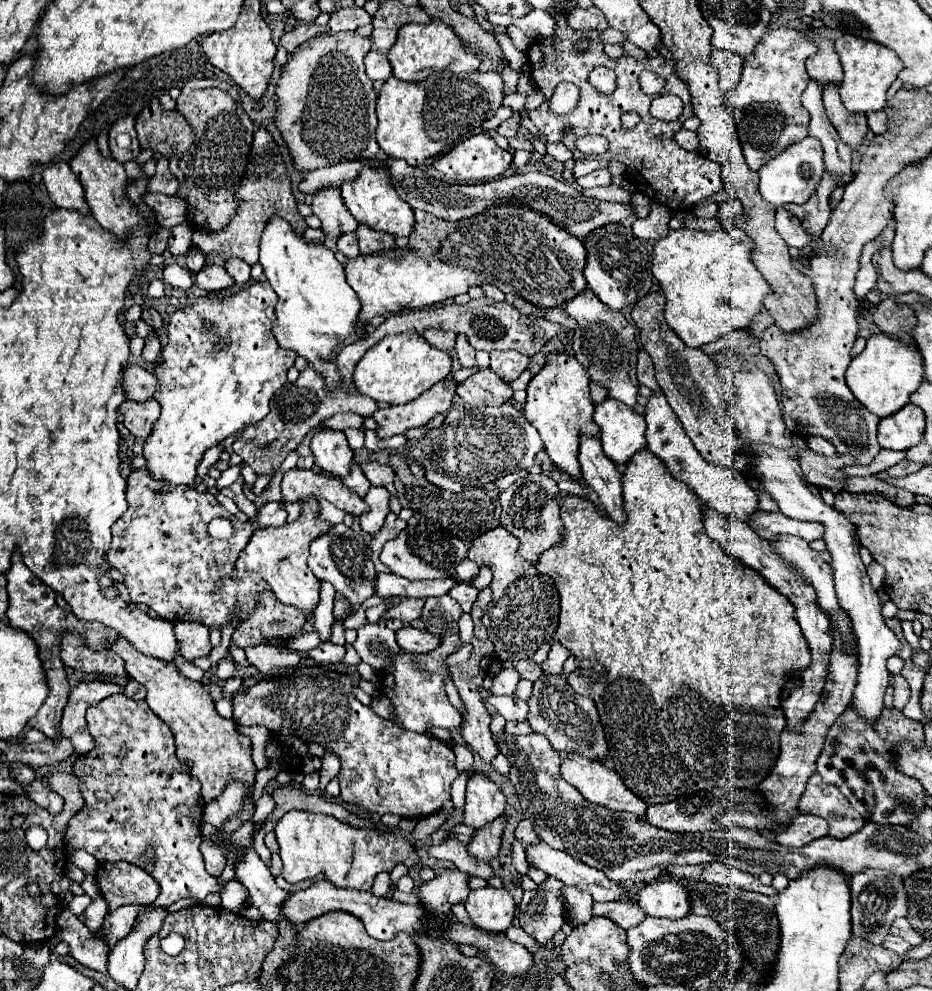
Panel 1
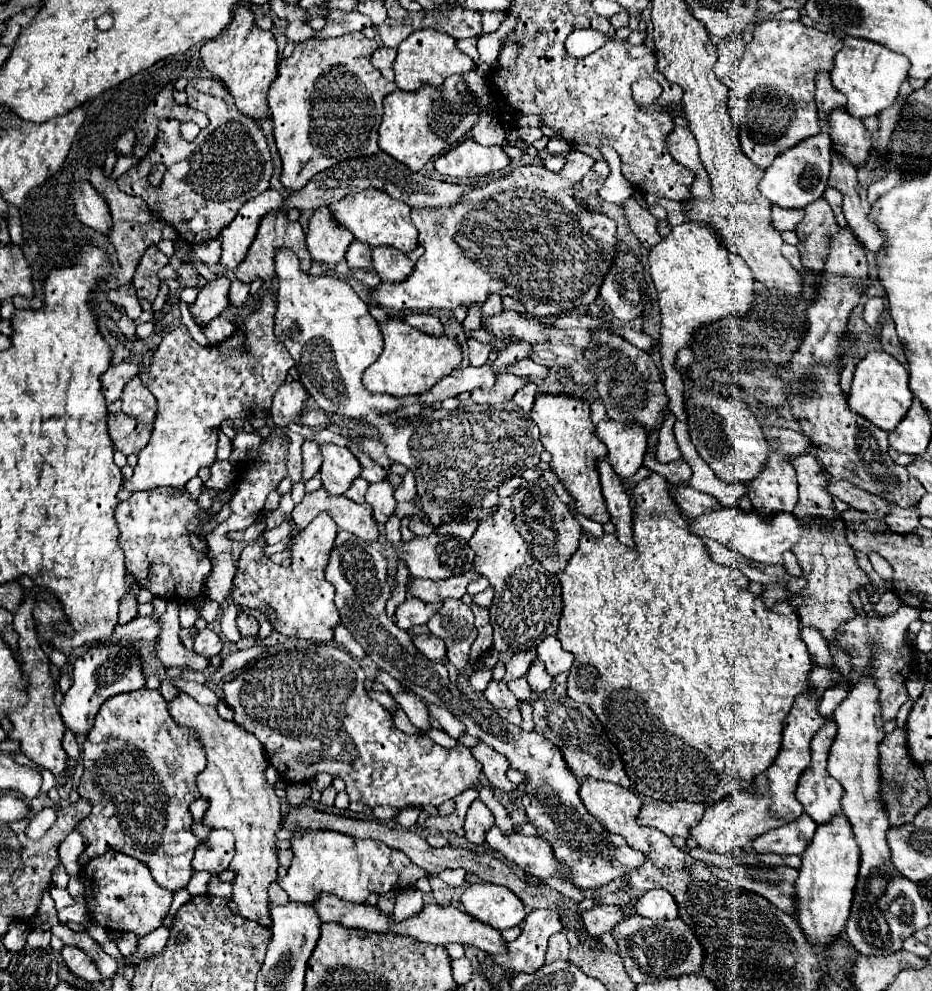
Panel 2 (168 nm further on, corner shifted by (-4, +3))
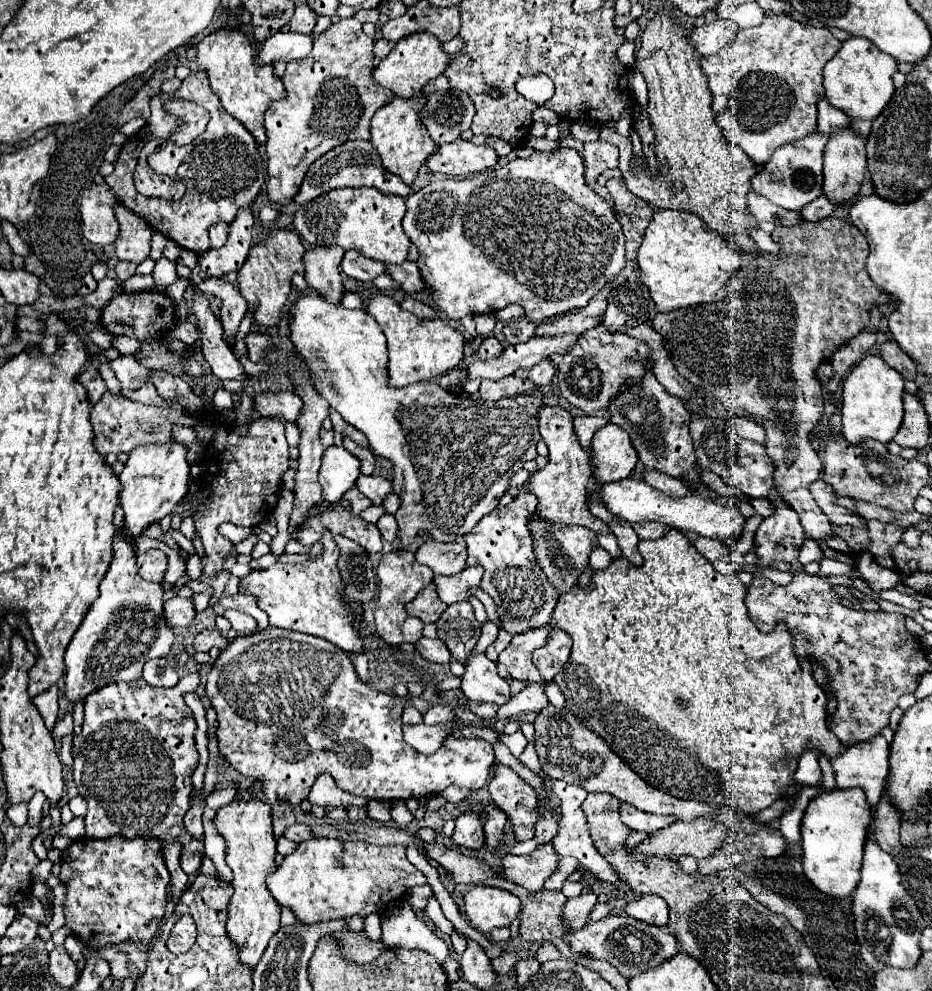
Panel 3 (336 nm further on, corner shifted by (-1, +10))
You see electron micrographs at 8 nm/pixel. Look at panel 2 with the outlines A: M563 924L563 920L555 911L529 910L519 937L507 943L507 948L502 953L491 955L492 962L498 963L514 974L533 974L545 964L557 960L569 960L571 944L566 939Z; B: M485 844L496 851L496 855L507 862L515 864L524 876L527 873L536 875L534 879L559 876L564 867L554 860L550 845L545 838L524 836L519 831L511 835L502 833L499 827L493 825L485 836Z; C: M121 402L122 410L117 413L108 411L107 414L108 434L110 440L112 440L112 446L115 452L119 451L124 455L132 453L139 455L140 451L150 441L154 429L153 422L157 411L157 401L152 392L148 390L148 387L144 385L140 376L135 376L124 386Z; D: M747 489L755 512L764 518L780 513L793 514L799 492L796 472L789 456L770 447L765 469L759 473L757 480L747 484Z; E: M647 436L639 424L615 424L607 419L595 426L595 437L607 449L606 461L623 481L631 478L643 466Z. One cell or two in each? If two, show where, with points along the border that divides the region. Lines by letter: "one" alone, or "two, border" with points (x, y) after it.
A: two, border (563, 930), (555, 932), (548, 939), (544, 955), (545, 963)
B: one
C: two, border (120, 410), (142, 422), (152, 424)
D: one
E: one

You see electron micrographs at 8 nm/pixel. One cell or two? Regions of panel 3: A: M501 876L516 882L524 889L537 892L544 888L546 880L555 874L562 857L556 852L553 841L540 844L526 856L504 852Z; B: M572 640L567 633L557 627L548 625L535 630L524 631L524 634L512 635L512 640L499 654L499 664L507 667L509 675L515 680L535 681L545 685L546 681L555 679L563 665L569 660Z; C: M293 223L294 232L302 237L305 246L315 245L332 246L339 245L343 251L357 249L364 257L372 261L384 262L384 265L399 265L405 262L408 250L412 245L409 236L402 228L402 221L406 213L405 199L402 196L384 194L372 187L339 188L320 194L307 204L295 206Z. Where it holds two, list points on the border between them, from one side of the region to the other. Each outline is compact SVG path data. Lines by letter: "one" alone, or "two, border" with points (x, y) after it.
A: one
B: two, border (552, 626), (544, 643), (531, 654), (531, 661), (534, 667), (546, 680)
C: one

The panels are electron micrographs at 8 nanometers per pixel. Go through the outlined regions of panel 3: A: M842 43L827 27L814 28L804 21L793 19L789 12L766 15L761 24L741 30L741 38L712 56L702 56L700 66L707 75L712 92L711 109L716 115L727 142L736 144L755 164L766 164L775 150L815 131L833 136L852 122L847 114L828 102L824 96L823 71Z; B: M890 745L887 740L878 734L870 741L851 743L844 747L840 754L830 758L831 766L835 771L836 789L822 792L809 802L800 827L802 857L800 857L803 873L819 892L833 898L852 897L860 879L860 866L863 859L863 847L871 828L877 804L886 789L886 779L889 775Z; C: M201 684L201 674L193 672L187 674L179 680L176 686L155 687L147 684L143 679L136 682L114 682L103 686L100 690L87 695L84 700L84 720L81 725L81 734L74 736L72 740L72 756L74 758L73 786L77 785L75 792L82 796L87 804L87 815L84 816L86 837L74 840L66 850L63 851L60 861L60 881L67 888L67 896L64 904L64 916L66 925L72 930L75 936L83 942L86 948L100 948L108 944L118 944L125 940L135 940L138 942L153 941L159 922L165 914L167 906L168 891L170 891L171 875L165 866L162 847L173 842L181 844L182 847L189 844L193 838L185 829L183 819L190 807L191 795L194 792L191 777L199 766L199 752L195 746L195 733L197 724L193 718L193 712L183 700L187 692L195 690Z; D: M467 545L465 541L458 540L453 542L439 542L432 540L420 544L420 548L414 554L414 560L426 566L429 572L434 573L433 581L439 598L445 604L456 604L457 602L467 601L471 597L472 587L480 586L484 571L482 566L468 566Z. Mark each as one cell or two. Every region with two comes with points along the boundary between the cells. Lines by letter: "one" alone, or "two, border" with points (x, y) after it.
A: two, border (823, 96), (816, 101), (816, 130)
B: two, border (836, 789), (858, 787), (864, 793), (866, 804), (873, 811)
C: two, border (86, 837), (106, 838), (117, 833), (129, 839), (151, 837), (161, 847)
D: two, border (465, 568), (452, 575), (434, 575)

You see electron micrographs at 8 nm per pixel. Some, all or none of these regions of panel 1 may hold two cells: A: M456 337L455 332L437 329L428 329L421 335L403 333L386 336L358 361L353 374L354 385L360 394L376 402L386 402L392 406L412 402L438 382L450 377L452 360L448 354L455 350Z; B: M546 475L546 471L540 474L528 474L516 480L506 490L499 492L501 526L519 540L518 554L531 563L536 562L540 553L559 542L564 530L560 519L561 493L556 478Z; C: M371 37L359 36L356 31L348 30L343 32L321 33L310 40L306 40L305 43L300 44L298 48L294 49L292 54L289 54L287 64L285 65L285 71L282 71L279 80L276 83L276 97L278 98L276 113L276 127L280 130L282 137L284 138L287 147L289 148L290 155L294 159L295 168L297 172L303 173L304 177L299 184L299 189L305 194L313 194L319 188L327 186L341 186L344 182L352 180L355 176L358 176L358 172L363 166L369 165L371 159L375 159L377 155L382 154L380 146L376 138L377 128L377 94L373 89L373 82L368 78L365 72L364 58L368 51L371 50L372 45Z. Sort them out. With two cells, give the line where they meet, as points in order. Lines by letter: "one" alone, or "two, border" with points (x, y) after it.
A: two, border (421, 335), (432, 345), (448, 353)
B: one
C: two, border (369, 162), (367, 160), (342, 161), (317, 167), (304, 174)

